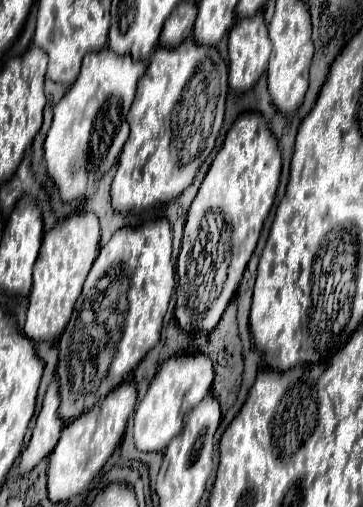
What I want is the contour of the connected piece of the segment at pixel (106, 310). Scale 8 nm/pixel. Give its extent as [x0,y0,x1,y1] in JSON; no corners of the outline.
[59,217,175,423]

